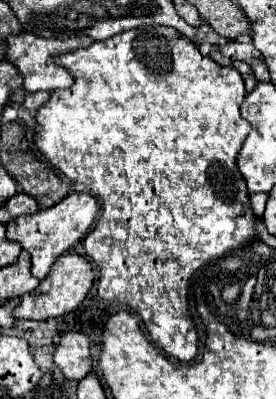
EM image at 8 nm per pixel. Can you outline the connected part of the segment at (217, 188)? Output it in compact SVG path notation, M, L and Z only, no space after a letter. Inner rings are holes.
M146 26L146 28L134 28L128 32L120 32L108 40L92 42L88 48L76 48L70 52L62 52L56 56L54 62L72 74L74 84L72 84L72 88L66 88L66 90L54 90L50 94L50 100L38 108L36 124L40 126L40 130L34 134L34 144L36 144L38 152L42 152L54 168L58 168L72 182L80 182L80 184L88 186L90 194L98 196L98 200L102 202L100 218L82 242L86 254L92 254L92 260L100 270L98 296L102 300L116 300L116 302L130 306L142 318L144 326L148 328L148 332L158 348L162 348L168 356L172 356L180 362L190 362L196 358L196 352L198 352L198 334L196 334L196 326L190 318L188 296L186 296L186 290L188 290L186 282L188 282L190 274L194 270L198 270L200 266L204 266L208 260L230 254L238 246L244 246L246 242L250 242L256 236L254 228L256 228L258 218L254 216L254 212L250 208L250 198L248 198L244 178L240 178L240 174L236 172L238 170L236 154L240 152L240 144L244 142L244 136L248 136L248 132L250 132L248 120L244 120L240 116L240 104L246 98L246 88L242 82L242 76L236 68L232 68L232 66L222 68L212 58L202 56L194 42L180 36L174 28L166 28L166 26ZM202 198L204 198L204 208L198 208L198 202L202 202Z

